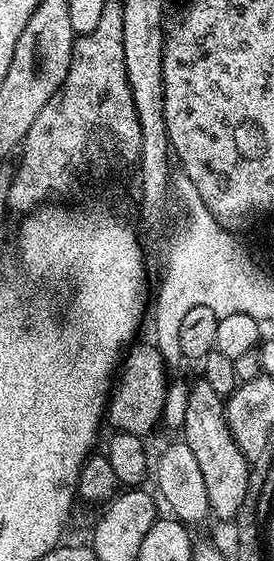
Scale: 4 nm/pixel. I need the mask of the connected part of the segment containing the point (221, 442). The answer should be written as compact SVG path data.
M203 378L191 381L189 397L186 398L186 416L182 427L182 442L190 446L194 462L202 469L202 479L206 482L208 511L220 520L235 521L238 510L242 510L242 498L246 498L246 486L250 462L238 450L230 434L230 426L224 414L225 397L217 394L210 382Z

